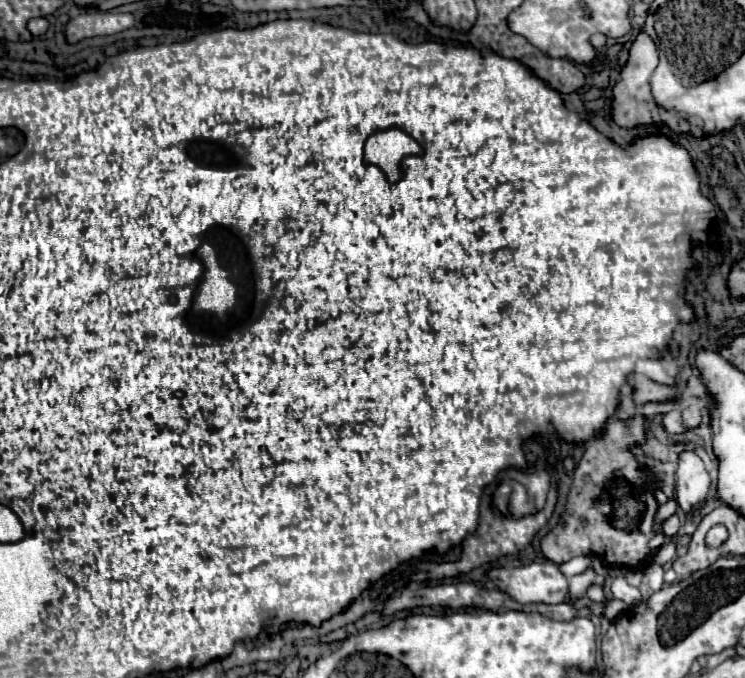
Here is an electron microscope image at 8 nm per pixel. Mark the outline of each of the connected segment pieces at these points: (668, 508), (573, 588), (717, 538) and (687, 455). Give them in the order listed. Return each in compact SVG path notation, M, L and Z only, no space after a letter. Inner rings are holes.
M669 498L665 504L659 504L659 508L657 508L657 512L655 512L655 524L653 524L653 532L655 532L655 534L661 532L661 522L663 522L665 518L669 518L675 510L677 510L677 502L675 502L673 498Z
M591 566L585 572L569 578L569 594L571 594L571 598L585 596L585 592L587 592L587 588L589 588L591 582L602 582L602 587L604 587L605 583L605 578L595 574L595 570Z
M713 526L707 534L707 546L719 546L721 542L725 542L725 538L727 538L725 526Z
M683 450L679 454L677 482L675 482L675 498L687 514L695 504L707 500L707 492L711 486L711 478L703 466L703 460L693 450Z

